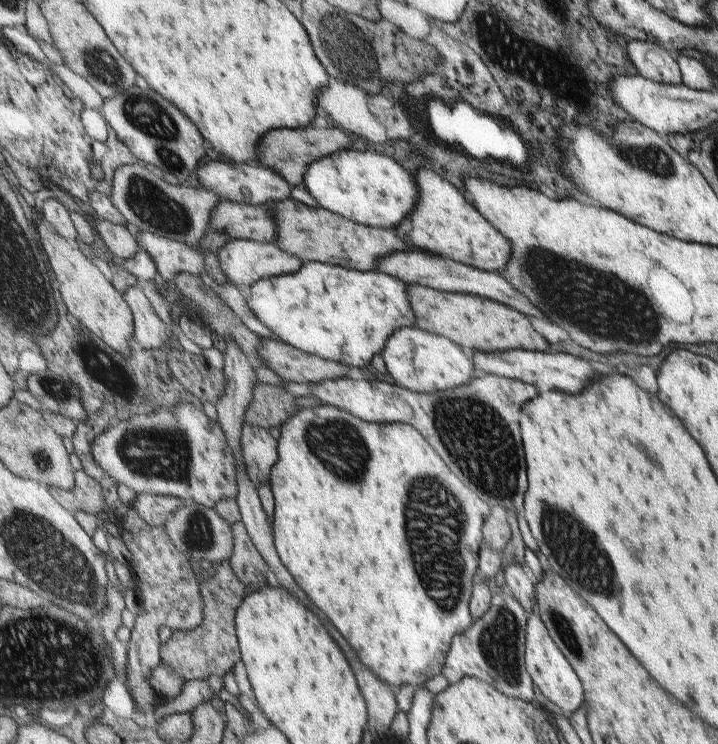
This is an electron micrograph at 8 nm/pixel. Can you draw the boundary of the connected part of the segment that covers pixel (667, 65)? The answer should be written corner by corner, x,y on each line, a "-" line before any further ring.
629,41
627,43
627,56
630,57
631,64
637,69
637,75
659,84
682,84
682,76
680,75
677,60
673,59
670,52
662,49
659,45
649,41

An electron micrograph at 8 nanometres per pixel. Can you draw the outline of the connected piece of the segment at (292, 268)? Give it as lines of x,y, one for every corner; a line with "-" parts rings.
231,239
226,242
218,253
221,269
231,284
237,286
253,286
264,278
299,272
303,262
299,257
285,252
276,242
260,243
241,239

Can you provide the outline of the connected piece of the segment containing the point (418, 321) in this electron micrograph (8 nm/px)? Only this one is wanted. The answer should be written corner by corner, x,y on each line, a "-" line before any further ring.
406,284
404,291
414,314
415,326
425,332
447,337
469,353
519,349
541,352
551,350
549,343
531,328
525,315
519,314
519,311
510,305
470,294
436,291
420,284

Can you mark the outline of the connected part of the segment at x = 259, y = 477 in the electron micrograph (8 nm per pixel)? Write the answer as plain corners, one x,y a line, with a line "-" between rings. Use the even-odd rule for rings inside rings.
244,424
242,447
250,477
255,484
270,482
270,476
279,458
279,442
267,428

